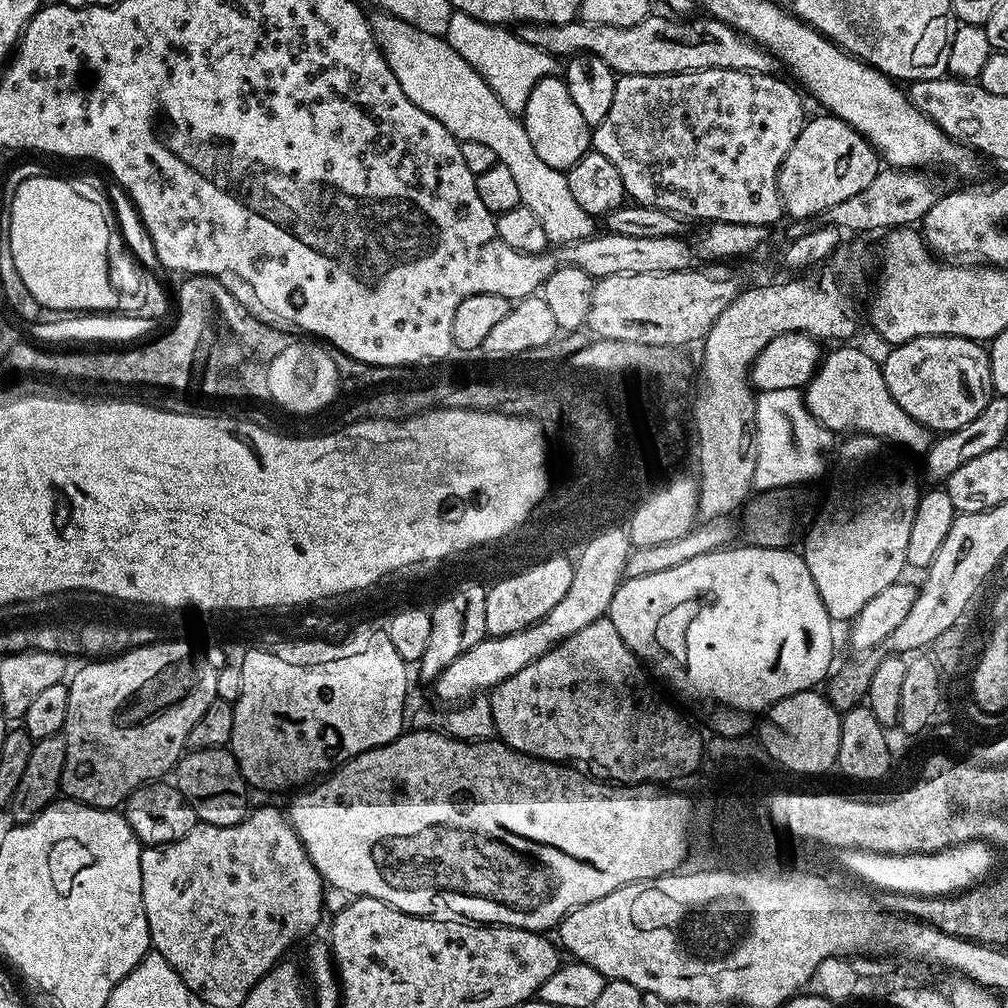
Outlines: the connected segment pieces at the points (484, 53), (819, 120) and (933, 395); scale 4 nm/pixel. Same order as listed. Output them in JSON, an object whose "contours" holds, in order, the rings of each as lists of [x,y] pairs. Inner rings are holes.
{"contours":[[[[453,11],[448,27],[447,42],[451,48],[458,50],[478,74],[498,94],[498,102],[506,106],[506,110],[517,114],[523,113],[526,102],[530,98],[530,90],[542,78],[557,75],[557,57],[548,55],[538,46],[524,40],[523,35],[514,36],[507,27],[487,24],[465,12]]],[[[819,115],[805,123],[780,167],[780,202],[783,211],[787,215],[789,212],[796,222],[807,221],[807,216],[819,217],[830,210],[830,206],[838,206],[838,202],[859,194],[882,167],[876,149],[863,134],[834,115]]],[[[927,336],[926,338],[914,338],[905,344],[895,345],[892,352],[885,360],[882,360],[884,381],[886,390],[922,426],[931,428],[933,433],[943,434],[953,432],[973,418],[978,418],[982,410],[992,399],[992,367],[988,361],[989,349],[981,341],[967,340],[961,336]]]]}

